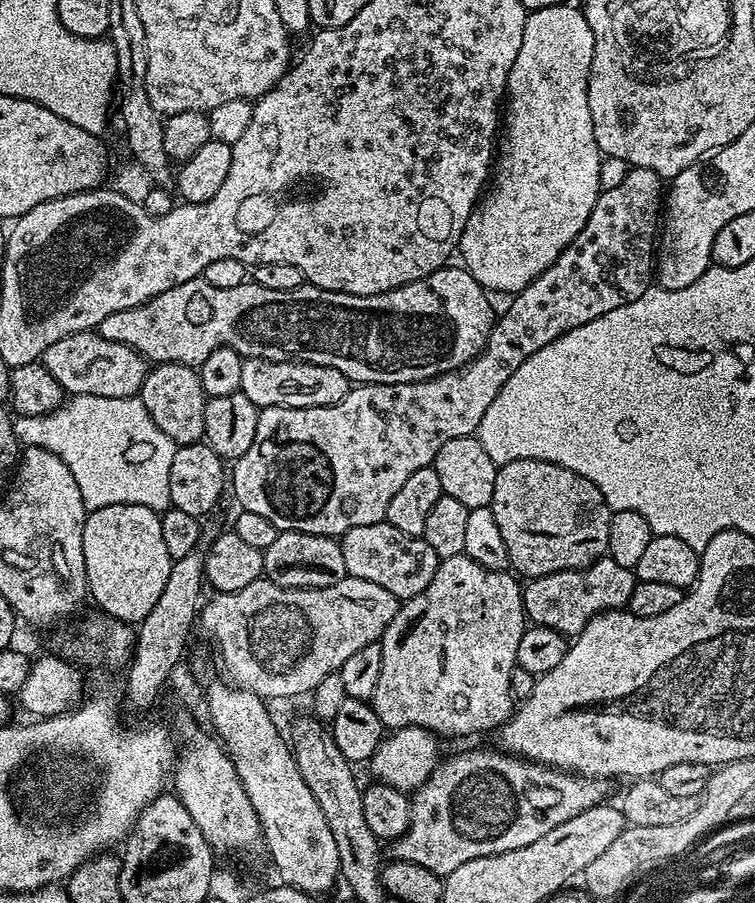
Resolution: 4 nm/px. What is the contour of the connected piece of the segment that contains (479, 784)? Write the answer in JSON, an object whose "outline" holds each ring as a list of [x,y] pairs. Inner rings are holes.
{"outline":[[[472,748],[437,763],[427,782],[411,793],[410,826],[397,840],[391,841],[392,860],[426,866],[426,870],[443,878],[465,862],[474,862],[474,858],[506,854],[506,850],[530,846],[530,842],[538,842],[542,834],[550,834],[554,826],[562,826],[562,822],[574,818],[574,814],[582,814],[582,810],[590,810],[590,806],[609,799],[607,779],[577,776],[575,772],[565,772],[548,764],[535,764],[533,760],[493,748]]]}

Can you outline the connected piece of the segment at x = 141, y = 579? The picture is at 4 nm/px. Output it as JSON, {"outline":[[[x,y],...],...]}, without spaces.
{"outline":[[[141,504],[102,506],[91,509],[85,515],[82,530],[82,558],[86,562],[88,596],[104,611],[105,617],[123,620],[126,624],[136,626],[157,605],[173,563],[170,550],[166,550],[166,541],[162,539],[160,517],[161,513],[157,509],[147,508]]]}

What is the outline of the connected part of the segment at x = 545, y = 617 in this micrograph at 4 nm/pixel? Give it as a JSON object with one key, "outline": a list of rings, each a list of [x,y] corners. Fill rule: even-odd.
{"outline":[[[605,554],[585,568],[531,577],[522,588],[524,615],[537,628],[558,630],[558,634],[575,638],[598,614],[623,609],[630,594],[634,594],[636,582],[633,569],[618,566]]]}

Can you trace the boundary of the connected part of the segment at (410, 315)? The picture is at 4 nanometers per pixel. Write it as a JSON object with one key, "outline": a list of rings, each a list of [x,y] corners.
{"outline":[[[463,266],[452,267],[439,268],[434,270],[434,274],[422,278],[418,282],[410,282],[406,286],[398,286],[394,290],[386,290],[382,294],[370,294],[369,296],[355,296],[354,294],[322,290],[307,282],[294,290],[266,290],[266,286],[258,286],[251,282],[245,282],[242,286],[233,286],[230,290],[218,290],[206,283],[203,278],[197,278],[190,282],[182,282],[178,286],[150,298],[142,306],[134,306],[130,310],[109,314],[107,318],[102,318],[98,332],[102,338],[109,339],[111,342],[124,343],[133,351],[139,352],[146,361],[155,362],[156,364],[185,364],[191,368],[199,369],[200,364],[206,362],[206,358],[210,358],[210,354],[214,354],[216,348],[233,348],[240,357],[250,360],[273,360],[274,362],[295,360],[302,364],[330,366],[334,370],[341,372],[349,382],[355,382],[356,384],[422,382],[463,368],[479,352],[484,351],[484,343],[488,341],[488,336],[492,333],[494,311],[492,312],[491,306],[488,305],[489,293],[468,273],[467,268]]]}

